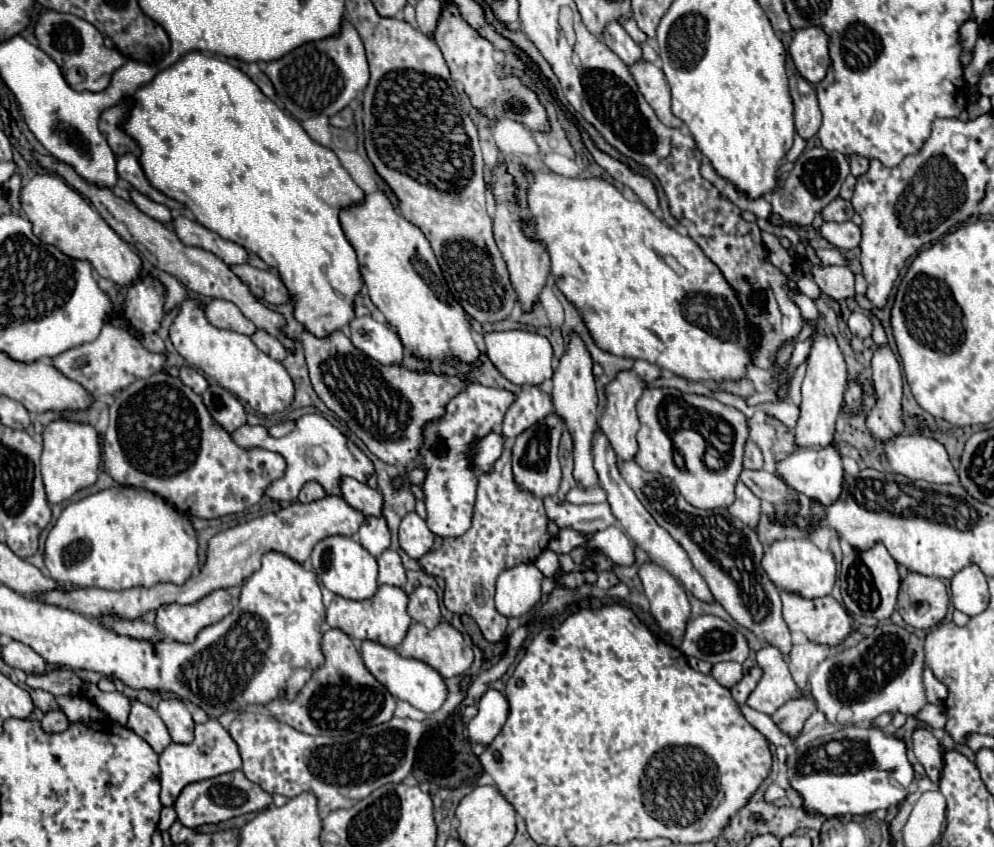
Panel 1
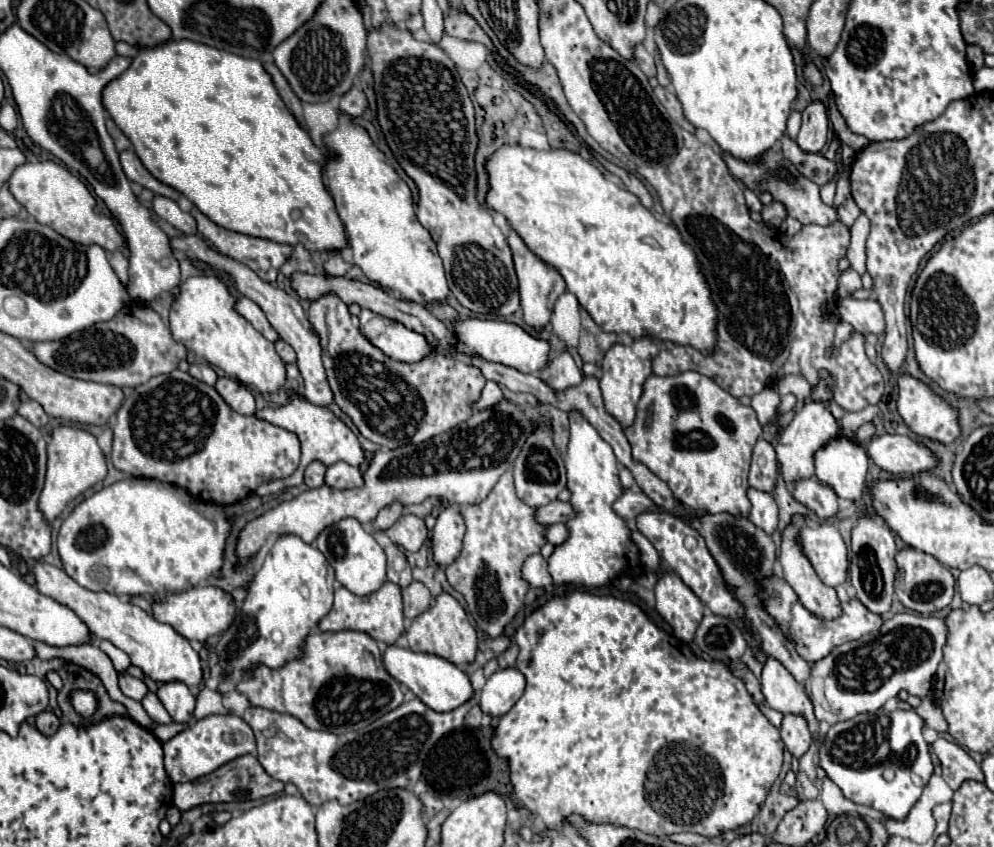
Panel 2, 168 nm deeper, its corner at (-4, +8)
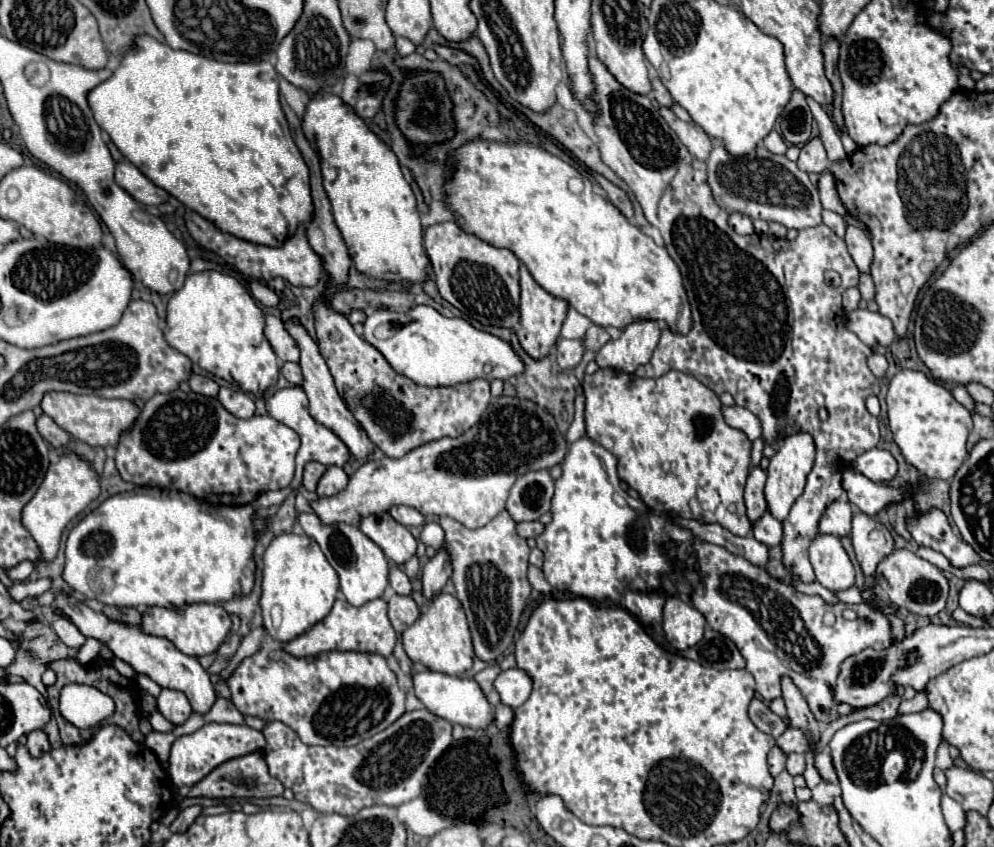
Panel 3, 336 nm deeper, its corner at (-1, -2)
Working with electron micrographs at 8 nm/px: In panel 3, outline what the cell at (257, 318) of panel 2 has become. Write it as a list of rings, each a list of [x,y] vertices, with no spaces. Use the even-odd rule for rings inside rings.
[[[266,315],[266,325],[264,325],[264,335],[272,347],[272,351],[278,355],[282,361],[298,361],[298,347],[292,341],[292,337],[286,333],[282,319],[274,315]]]

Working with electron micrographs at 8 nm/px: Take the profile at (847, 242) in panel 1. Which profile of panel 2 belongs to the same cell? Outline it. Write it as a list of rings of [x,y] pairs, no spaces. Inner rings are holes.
[[[771,147],[771,149],[765,151],[761,157],[757,157],[757,161],[741,161],[741,159],[735,159],[735,157],[733,157],[731,153],[727,153],[727,151],[721,151],[721,157],[723,157],[723,161],[727,163],[727,169],[729,169],[731,177],[733,177],[739,185],[747,187],[749,191],[753,191],[753,193],[757,193],[757,195],[761,195],[761,193],[771,193],[773,199],[777,199],[779,203],[783,203],[787,215],[793,217],[793,219],[797,219],[799,223],[803,223],[803,225],[809,225],[809,223],[829,225],[829,223],[833,223],[833,221],[837,219],[837,211],[821,201],[821,197],[819,197],[819,187],[817,187],[811,179],[803,177],[803,175],[795,169],[795,165],[793,165],[789,159],[785,159],[785,155],[783,155],[781,149]]]

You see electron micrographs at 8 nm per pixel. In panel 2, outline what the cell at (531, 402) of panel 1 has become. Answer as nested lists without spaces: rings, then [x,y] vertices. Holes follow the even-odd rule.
[[[561,351],[541,371],[541,379],[549,381],[549,385],[553,385],[553,389],[567,389],[569,385],[579,385],[583,381],[583,373],[575,365],[571,353]]]

